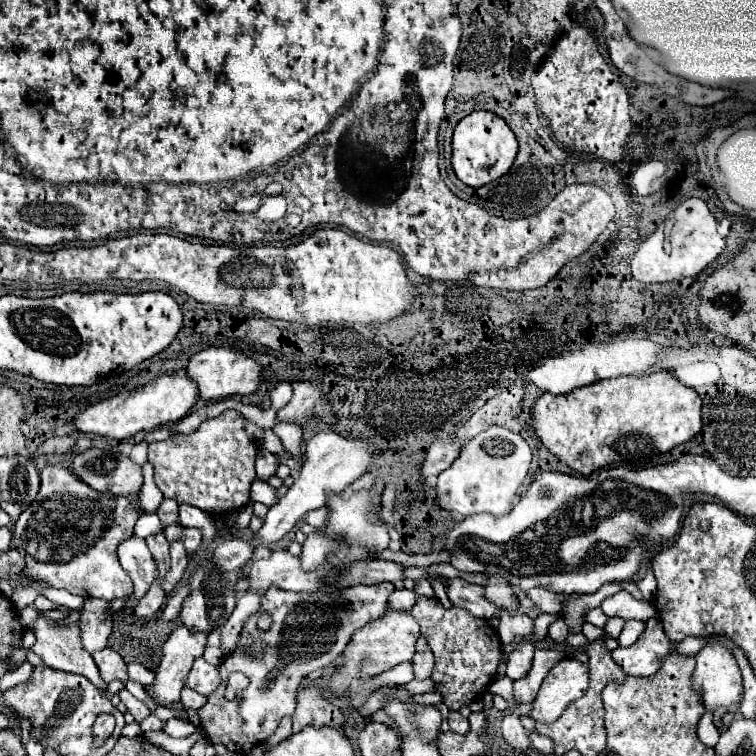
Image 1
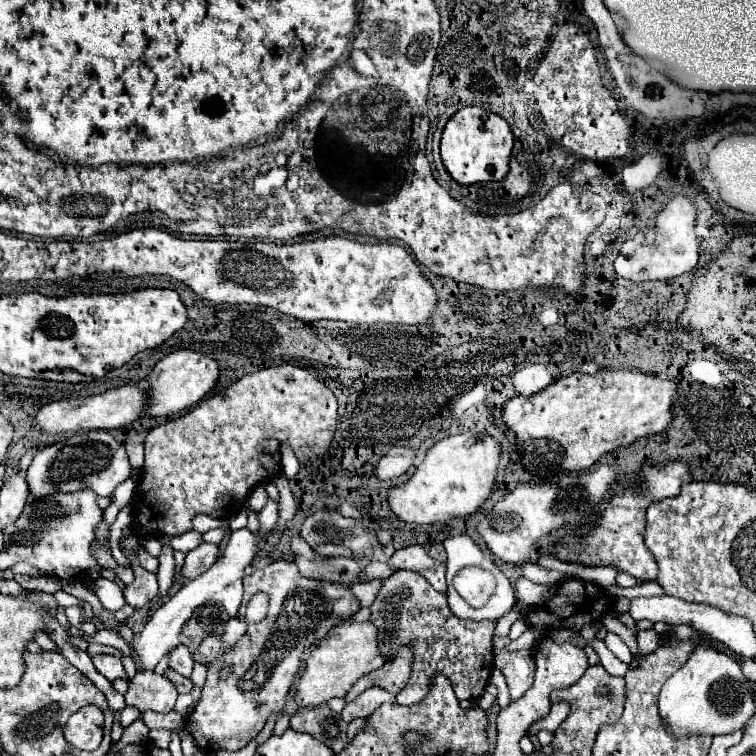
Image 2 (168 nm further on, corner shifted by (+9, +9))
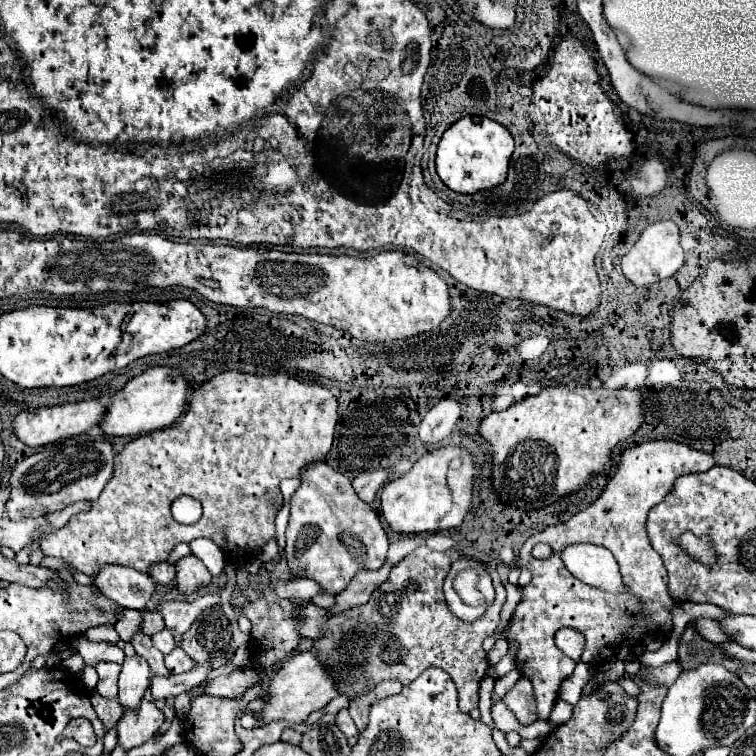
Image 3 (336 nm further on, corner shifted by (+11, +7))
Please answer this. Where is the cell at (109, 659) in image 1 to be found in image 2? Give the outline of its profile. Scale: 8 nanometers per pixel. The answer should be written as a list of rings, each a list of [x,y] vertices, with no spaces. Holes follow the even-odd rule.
[[[98,654],[98,656],[94,656],[94,658],[92,658],[92,662],[94,662],[96,670],[98,670],[102,676],[106,676],[108,680],[128,678],[128,676],[126,676],[126,672],[124,672],[122,662],[120,662],[118,658],[110,656],[110,654]]]

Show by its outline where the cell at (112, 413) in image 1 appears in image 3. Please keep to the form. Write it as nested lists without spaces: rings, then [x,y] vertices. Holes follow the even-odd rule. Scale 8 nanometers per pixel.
[[[86,400],[86,402],[74,402],[74,404],[62,404],[62,406],[50,406],[50,408],[38,408],[38,410],[24,410],[14,418],[12,424],[12,432],[14,436],[30,446],[30,448],[38,448],[38,446],[46,446],[50,442],[56,440],[66,440],[78,434],[88,432],[90,428],[98,426],[98,422],[102,420],[106,408],[100,406],[98,400]]]

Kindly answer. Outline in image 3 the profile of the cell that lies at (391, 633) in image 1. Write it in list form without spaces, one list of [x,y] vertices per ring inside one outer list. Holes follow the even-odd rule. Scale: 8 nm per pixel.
[[[302,652],[302,654],[296,654],[290,660],[286,660],[282,664],[282,668],[270,676],[264,708],[258,712],[260,722],[262,722],[260,726],[266,726],[274,720],[284,720],[290,724],[304,724],[306,716],[312,710],[324,708],[334,696],[338,696],[338,688],[336,688],[332,676],[328,676],[328,674],[330,672],[320,664],[318,656],[314,656],[314,652]]]

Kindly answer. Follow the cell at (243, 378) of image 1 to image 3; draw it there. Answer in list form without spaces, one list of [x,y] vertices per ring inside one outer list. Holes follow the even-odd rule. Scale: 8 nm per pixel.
[[[154,366],[132,378],[122,390],[118,390],[112,398],[112,404],[106,408],[102,422],[98,424],[108,436],[140,436],[152,430],[166,428],[174,424],[184,412],[188,396],[188,384],[182,374],[174,368]]]

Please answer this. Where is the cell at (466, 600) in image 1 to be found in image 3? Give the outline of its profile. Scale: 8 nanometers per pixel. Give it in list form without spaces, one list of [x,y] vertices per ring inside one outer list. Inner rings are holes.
[[[382,566],[380,570],[374,570],[374,572],[358,572],[356,578],[352,578],[352,582],[348,584],[348,588],[344,588],[344,592],[336,594],[334,596],[334,606],[328,608],[330,614],[340,614],[348,608],[354,608],[354,606],[360,606],[360,604],[366,604],[372,596],[372,592],[386,582],[390,574],[390,566]]]

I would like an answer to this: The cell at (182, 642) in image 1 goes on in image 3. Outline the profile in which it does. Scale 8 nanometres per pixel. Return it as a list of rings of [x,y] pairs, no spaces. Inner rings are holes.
[[[142,700],[138,712],[124,712],[122,720],[116,726],[118,746],[126,752],[150,740],[158,728],[164,724],[164,714],[150,700]]]

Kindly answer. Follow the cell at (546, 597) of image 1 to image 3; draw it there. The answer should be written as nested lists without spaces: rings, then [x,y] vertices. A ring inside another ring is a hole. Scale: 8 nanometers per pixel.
[[[682,602],[676,604],[672,608],[672,616],[676,622],[676,628],[672,632],[672,636],[680,636],[686,628],[686,624],[690,620],[696,618],[712,618],[712,620],[722,620],[724,616],[730,616],[726,610],[722,610],[720,606],[712,606],[712,604],[690,604],[690,602]]]

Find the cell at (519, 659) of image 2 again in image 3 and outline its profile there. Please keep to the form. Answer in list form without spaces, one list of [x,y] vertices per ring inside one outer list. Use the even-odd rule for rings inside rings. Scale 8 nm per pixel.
[[[522,678],[516,682],[516,686],[502,698],[502,702],[508,706],[508,710],[518,718],[522,726],[534,724],[538,720],[536,716],[536,702],[534,702],[534,692],[532,684]]]

